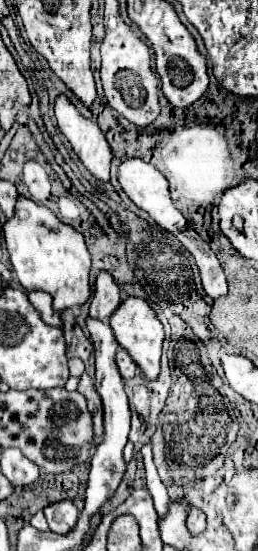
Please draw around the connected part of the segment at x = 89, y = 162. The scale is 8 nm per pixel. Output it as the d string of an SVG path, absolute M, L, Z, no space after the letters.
M59 95L55 101L55 117L61 133L67 137L73 153L81 159L85 169L97 181L107 183L111 149L105 135L97 127L97 123L93 123L91 119L85 119L65 95Z

